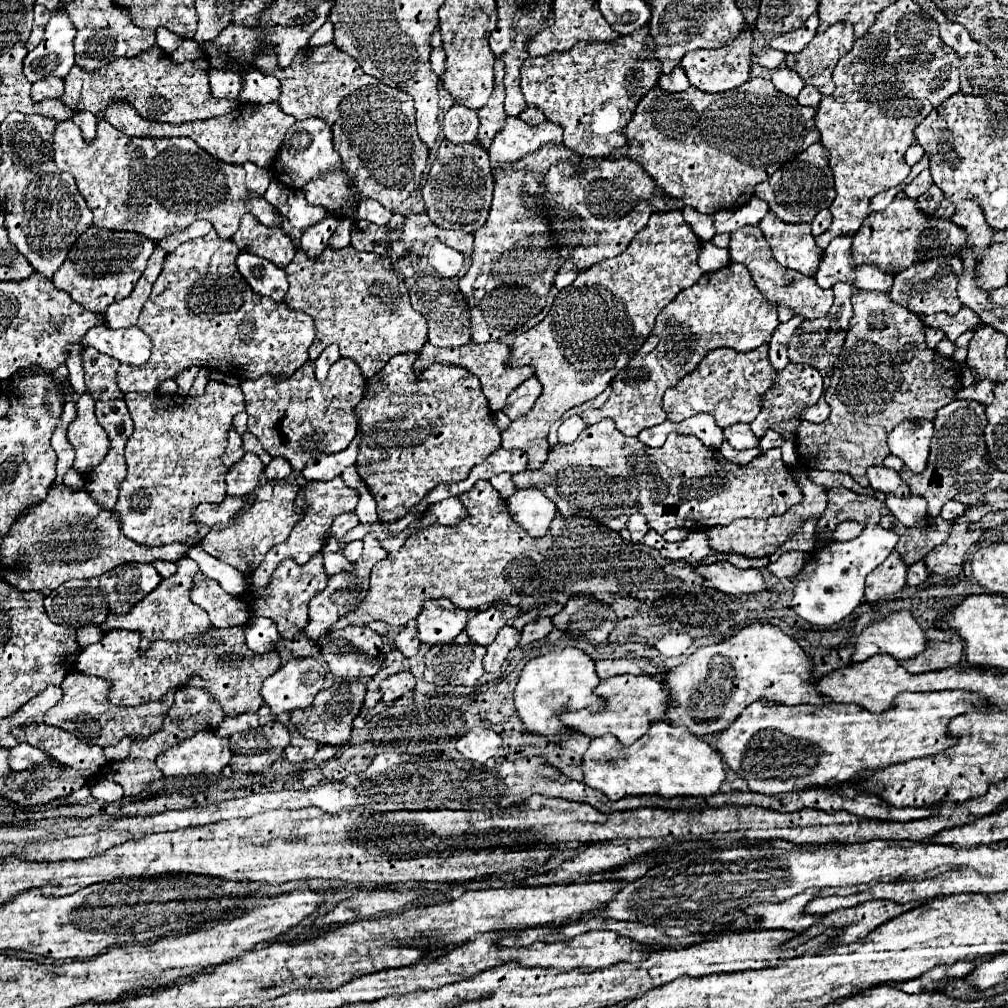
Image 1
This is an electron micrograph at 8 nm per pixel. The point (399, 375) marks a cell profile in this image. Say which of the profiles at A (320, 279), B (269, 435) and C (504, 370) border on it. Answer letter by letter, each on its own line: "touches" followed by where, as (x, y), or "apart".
A: touches (389, 360)
B: touches (356, 403)
C: touches (458, 366)

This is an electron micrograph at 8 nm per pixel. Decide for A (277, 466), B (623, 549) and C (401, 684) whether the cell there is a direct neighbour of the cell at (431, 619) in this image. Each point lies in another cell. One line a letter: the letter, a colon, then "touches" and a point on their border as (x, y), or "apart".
A: apart
B: touches (437, 598)
C: apart

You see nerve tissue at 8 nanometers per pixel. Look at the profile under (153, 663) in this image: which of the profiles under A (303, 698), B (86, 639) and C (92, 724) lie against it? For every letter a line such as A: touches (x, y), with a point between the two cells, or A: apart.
A: touches (265, 680)
B: touches (94, 642)
C: touches (109, 688)

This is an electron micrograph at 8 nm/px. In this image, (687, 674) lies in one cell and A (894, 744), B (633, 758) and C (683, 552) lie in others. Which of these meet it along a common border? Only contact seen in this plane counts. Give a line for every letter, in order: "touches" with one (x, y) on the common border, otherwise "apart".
A: touches (763, 703)
B: touches (683, 726)
C: apart

